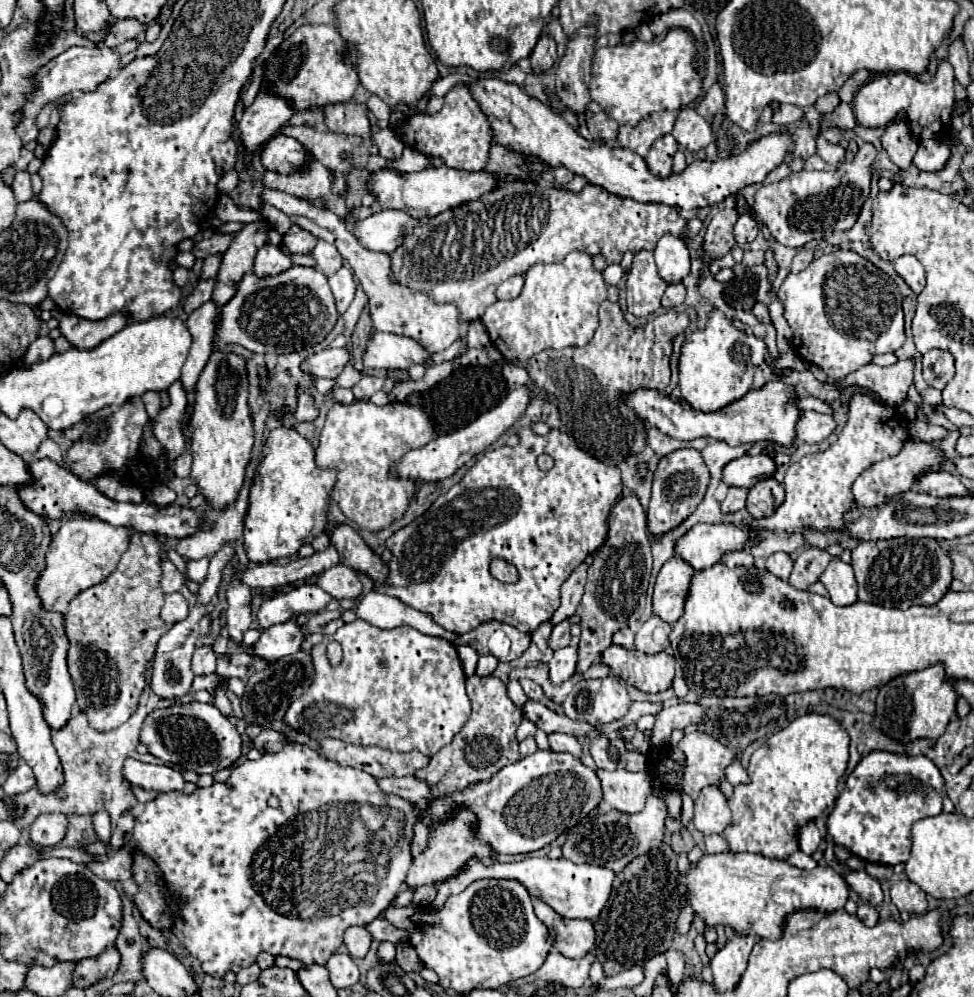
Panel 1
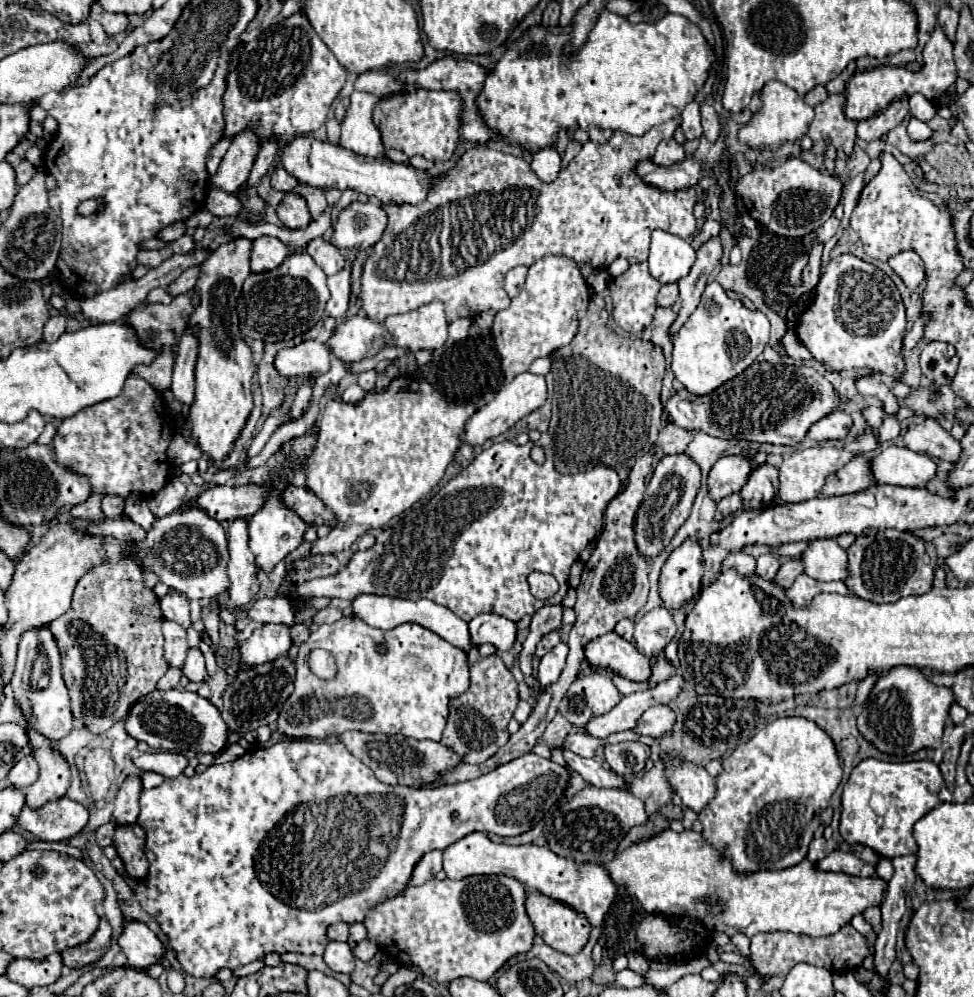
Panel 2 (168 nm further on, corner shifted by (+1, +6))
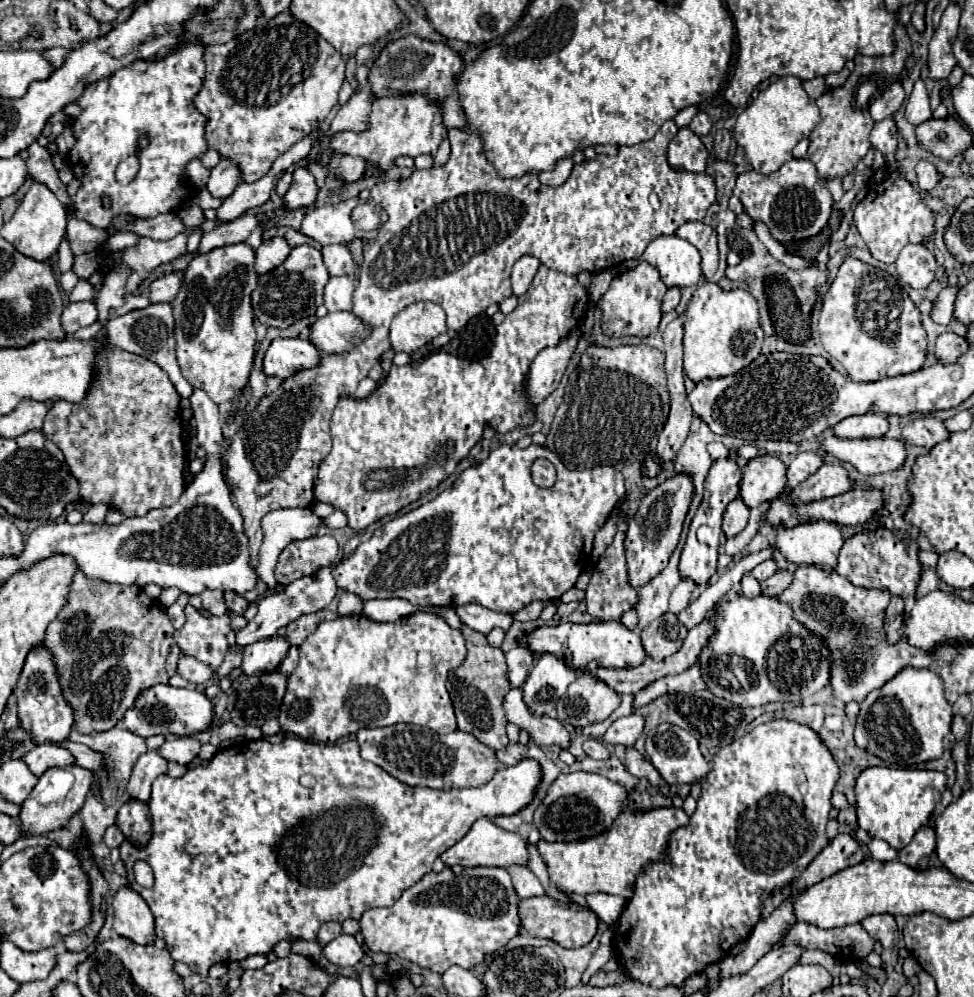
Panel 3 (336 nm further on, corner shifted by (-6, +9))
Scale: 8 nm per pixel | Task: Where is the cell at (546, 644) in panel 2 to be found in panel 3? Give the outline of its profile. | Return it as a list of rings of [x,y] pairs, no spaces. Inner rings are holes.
[[[514,647],[506,653],[506,679],[510,683],[510,687],[522,687],[522,683],[528,677],[528,667],[536,657],[522,647]]]

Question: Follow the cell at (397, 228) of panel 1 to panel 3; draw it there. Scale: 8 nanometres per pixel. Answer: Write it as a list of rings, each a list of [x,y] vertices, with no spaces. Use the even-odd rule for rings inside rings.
[[[348,199],[340,201],[336,205],[324,205],[324,207],[310,207],[300,223],[298,233],[312,237],[320,245],[330,245],[330,243],[350,243],[354,237],[368,239],[374,237],[376,233],[366,233],[358,231],[352,225],[350,213],[358,199]]]

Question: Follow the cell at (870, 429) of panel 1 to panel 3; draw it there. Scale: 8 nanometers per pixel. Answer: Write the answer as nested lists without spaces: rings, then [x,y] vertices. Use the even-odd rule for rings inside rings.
[[[800,453],[788,467],[788,485],[798,485],[804,477],[812,475],[822,465],[818,453]]]

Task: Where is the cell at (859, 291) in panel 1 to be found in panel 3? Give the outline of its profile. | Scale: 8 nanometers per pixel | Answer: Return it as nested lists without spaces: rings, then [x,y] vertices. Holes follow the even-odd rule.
[[[854,257],[840,265],[824,299],[818,329],[824,349],[846,367],[852,381],[870,383],[914,373],[926,361],[928,337],[918,307],[890,273]]]

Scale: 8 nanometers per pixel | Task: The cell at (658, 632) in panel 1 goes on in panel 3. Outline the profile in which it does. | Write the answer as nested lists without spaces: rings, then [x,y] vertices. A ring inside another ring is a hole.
[[[664,613],[664,617],[658,617],[652,621],[652,625],[642,629],[642,647],[646,655],[662,661],[680,649],[686,633],[686,627],[676,619],[674,613]]]

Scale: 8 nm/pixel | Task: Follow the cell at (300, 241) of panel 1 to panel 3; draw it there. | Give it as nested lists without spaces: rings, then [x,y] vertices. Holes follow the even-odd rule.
[[[296,167],[292,187],[284,195],[286,209],[300,209],[300,207],[314,205],[316,193],[318,193],[318,187],[316,187],[314,175],[306,167]]]

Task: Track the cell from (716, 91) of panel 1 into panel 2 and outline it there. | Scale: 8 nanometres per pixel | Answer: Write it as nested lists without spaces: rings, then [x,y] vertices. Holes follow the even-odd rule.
[[[701,104],[701,118],[703,118],[703,134],[709,138],[709,142],[715,142],[719,138],[719,116],[711,104]]]

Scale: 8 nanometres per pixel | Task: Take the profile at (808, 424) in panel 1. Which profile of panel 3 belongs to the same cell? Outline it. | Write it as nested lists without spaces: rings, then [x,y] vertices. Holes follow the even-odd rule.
[[[866,413],[866,415],[854,415],[840,421],[836,427],[832,427],[836,437],[848,437],[848,439],[860,439],[860,437],[884,437],[888,431],[888,417],[878,413]]]

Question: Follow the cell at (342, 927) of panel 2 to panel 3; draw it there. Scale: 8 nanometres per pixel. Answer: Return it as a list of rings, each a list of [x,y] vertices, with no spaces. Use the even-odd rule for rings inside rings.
[[[324,923],[324,925],[320,927],[318,935],[316,935],[316,941],[324,947],[324,945],[326,945],[326,943],[330,943],[332,939],[336,939],[340,933],[342,933],[340,923]]]

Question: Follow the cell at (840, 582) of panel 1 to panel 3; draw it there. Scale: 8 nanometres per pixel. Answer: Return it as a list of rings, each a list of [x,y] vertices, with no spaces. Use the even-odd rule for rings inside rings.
[[[806,521],[794,527],[776,527],[774,547],[786,557],[786,561],[796,565],[832,567],[842,545],[842,533],[828,521]]]

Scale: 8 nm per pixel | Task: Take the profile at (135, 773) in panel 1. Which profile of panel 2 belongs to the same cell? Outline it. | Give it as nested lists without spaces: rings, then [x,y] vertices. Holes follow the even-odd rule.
[[[145,752],[143,756],[135,758],[133,764],[143,772],[157,772],[165,778],[177,778],[187,768],[187,758],[171,752],[157,752],[157,754]]]

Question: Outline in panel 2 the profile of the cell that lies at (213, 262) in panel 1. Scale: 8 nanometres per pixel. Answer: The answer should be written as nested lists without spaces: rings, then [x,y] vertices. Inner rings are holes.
[[[191,266],[191,268],[187,268],[173,284],[169,284],[167,292],[169,292],[171,296],[179,296],[179,294],[185,294],[187,290],[193,290],[199,274],[201,274],[201,266]]]

